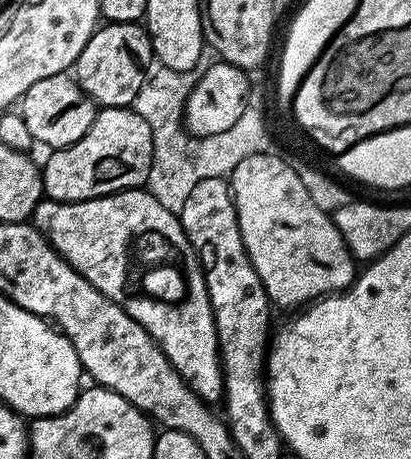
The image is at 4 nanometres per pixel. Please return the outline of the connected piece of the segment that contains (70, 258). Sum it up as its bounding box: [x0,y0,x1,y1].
[32,188,224,404]

